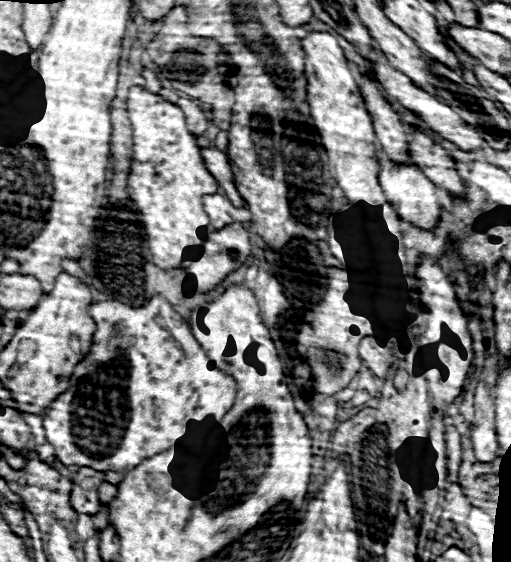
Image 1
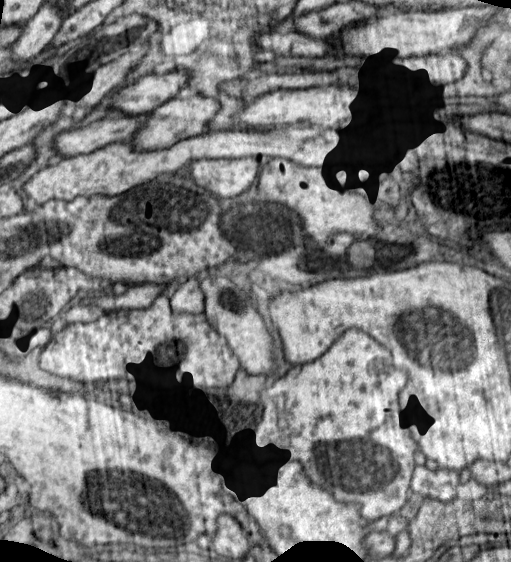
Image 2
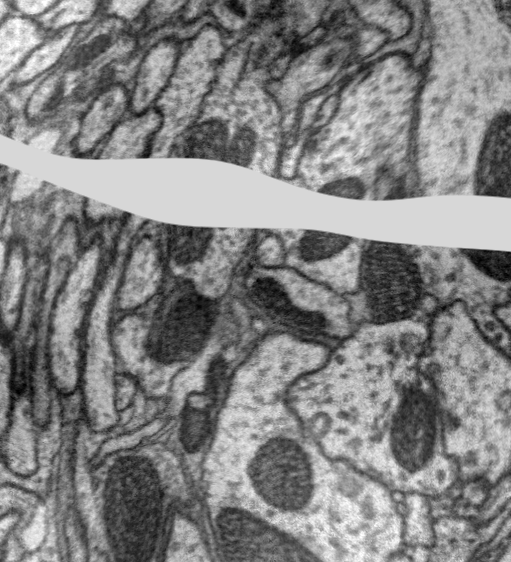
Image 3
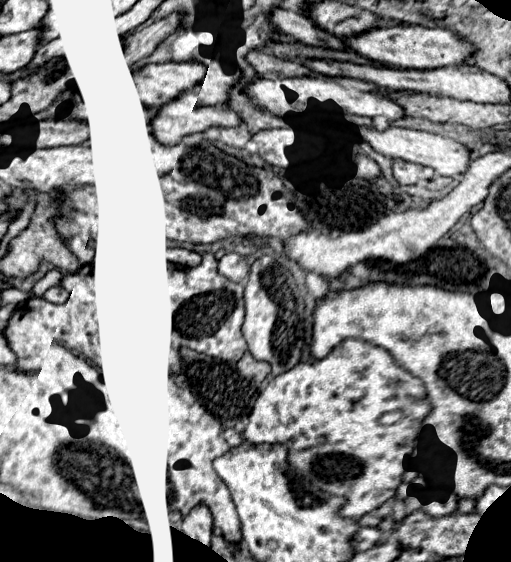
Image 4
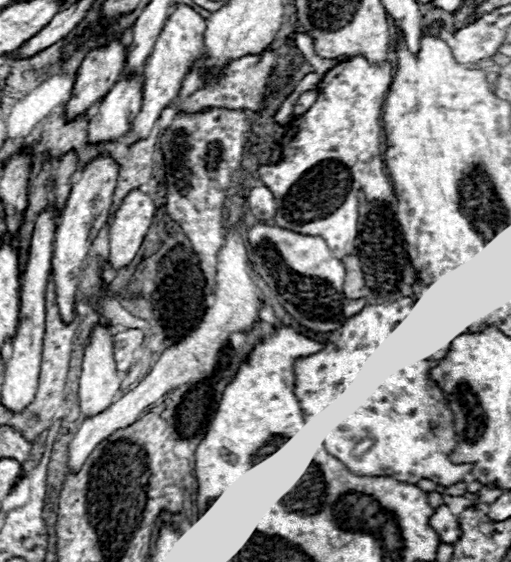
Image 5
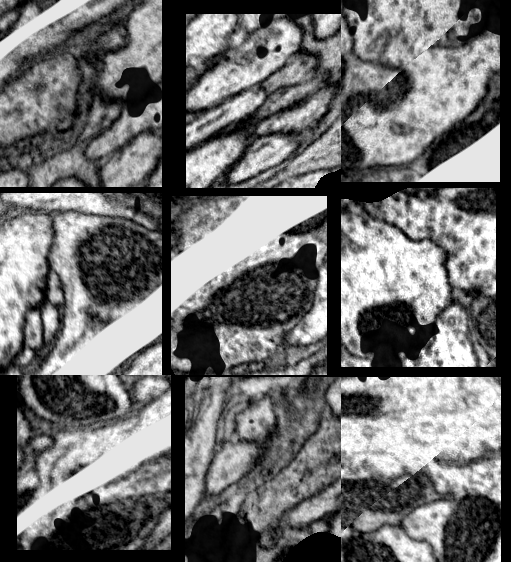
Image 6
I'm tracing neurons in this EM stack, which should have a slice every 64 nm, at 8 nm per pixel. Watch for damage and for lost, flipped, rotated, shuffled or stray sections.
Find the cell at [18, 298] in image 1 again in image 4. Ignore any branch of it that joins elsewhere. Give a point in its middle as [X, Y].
[198, 528]

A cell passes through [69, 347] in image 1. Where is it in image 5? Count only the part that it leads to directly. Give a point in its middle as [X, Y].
[509, 424]

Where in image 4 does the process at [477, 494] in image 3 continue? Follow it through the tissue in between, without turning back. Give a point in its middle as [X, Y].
[370, 536]

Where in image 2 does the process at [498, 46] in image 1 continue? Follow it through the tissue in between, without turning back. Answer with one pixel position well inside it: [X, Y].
[39, 31]

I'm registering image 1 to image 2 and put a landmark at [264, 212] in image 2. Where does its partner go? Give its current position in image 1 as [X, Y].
[320, 284]

